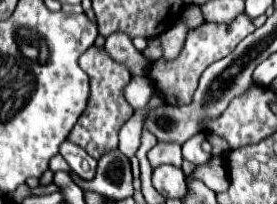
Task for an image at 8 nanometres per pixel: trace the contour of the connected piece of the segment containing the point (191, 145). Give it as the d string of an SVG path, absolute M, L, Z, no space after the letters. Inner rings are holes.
M195 135L193 139L189 139L185 145L183 145L183 159L191 161L193 165L205 165L211 161L211 153L205 153L201 149L201 143L205 141L203 135Z

